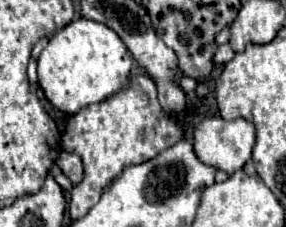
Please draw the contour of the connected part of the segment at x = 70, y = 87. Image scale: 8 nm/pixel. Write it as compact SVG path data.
M76 18L66 28L60 28L38 58L38 82L48 102L62 112L62 120L56 120L58 130L64 134L68 122L88 104L102 102L128 84L132 70L132 56L120 36L106 24Z

